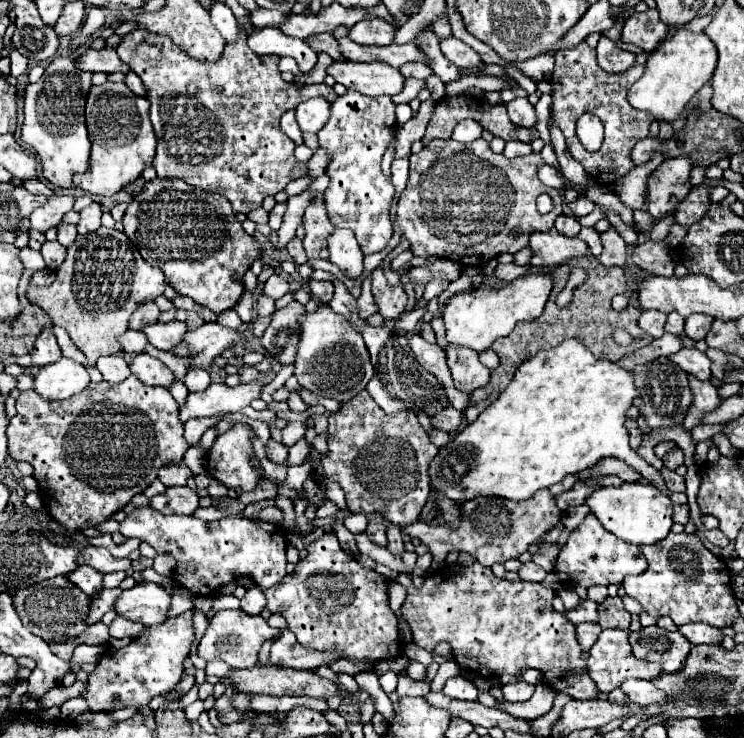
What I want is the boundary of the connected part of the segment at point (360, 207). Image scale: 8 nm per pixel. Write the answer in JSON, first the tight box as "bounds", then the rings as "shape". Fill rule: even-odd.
{"bounds":[317,90,397,254],"shape":[[[347,90],[331,104],[331,118],[317,132],[319,146],[331,154],[327,168],[331,184],[325,190],[327,216],[335,228],[353,230],[363,254],[381,252],[393,234],[389,208],[395,188],[381,172],[381,158],[395,138],[395,130],[397,120],[391,96],[369,98],[355,90]]]}

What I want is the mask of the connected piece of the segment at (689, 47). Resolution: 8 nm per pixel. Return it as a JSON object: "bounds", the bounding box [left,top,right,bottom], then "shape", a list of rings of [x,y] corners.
{"bounds":[627,26,717,122],"shape":[[[683,26],[675,30],[675,34],[667,34],[667,38],[649,54],[643,76],[629,88],[627,100],[633,108],[651,112],[655,118],[663,118],[673,122],[685,108],[685,104],[693,98],[693,94],[703,88],[717,66],[717,48],[715,44],[701,32],[695,34]]]}

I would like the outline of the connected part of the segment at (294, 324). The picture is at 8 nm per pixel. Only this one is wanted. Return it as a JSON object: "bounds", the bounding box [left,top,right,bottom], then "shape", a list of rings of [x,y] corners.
{"bounds":[261,302,305,366],"shape":[[[289,302],[285,308],[275,310],[271,324],[261,336],[261,346],[269,356],[273,356],[281,366],[293,364],[295,348],[299,342],[299,322],[297,318],[305,314],[305,306],[299,302]]]}

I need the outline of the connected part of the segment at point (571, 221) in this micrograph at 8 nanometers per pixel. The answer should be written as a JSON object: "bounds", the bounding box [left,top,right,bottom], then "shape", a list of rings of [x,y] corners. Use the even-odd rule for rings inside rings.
{"bounds":[555,214,581,236],"shape":[[[561,214],[561,216],[555,220],[555,228],[557,228],[561,234],[565,234],[565,236],[577,236],[579,230],[581,230],[577,218],[565,216],[565,214]]]}

